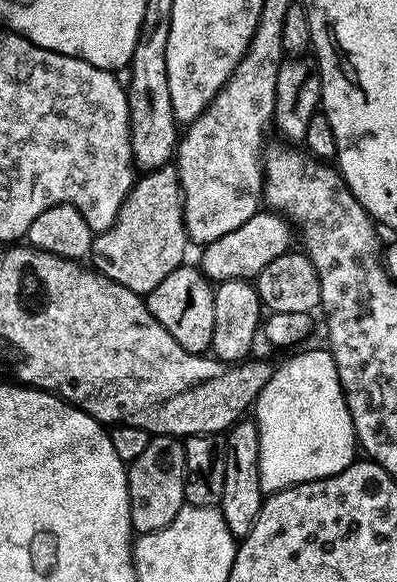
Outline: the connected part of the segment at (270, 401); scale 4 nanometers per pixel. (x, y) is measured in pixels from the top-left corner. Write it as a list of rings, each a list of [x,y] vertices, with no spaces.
[[[304,349],[289,354],[292,356],[281,367],[277,366],[273,370],[270,381],[266,381],[262,393],[254,404],[254,422],[260,442],[258,469],[265,496],[273,495],[275,491],[281,491],[299,483],[309,483],[315,479],[337,475],[358,459],[356,430],[352,424],[350,409],[344,400],[344,390],[340,384],[332,352],[327,349],[302,350]]]

